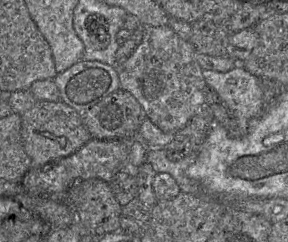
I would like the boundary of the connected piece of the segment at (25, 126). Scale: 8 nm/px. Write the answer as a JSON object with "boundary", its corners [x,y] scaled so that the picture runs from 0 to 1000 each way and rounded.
{"boundary":[[[125,417],[118,438],[73,471],[73,574],[83,620],[111,669],[111,698],[149,698],[170,678],[215,657],[281,612],[323,566],[288,512],[271,463],[215,417]]]}

